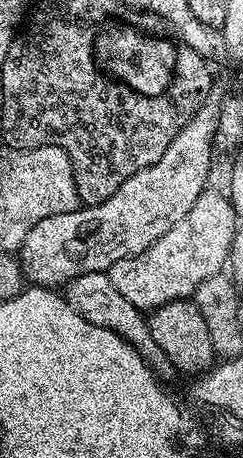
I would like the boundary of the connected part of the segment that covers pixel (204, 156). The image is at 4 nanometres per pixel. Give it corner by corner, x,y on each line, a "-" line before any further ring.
208,100
192,116
189,124
185,124
185,128
181,128
181,132
173,136
173,144
165,148
165,156
161,156
157,164
129,176
129,180
125,180
125,184
121,184
121,188
117,188
117,192
113,192
109,200
96,206
83,206
73,212
45,216
41,224
33,224
29,236
25,236
22,246
17,251
19,263
23,265
24,279
33,286
59,288
82,274
106,272
113,264
117,264
117,260
125,260
130,254
145,252
145,248
161,240
161,236
165,236
165,232
169,232
169,228
173,228
177,220
182,220
185,212
189,212
189,208
193,208
193,204
197,204
204,190
208,189
207,177
211,174
211,146
216,145
215,133
220,109
218,101
215,103
215,100

